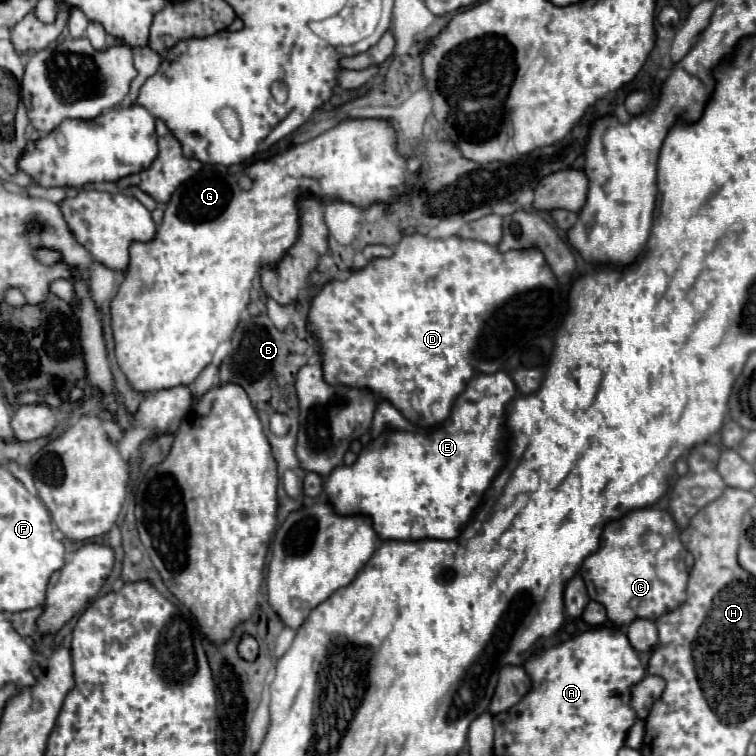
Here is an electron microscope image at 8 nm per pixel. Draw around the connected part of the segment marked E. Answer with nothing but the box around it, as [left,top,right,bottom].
[324,374,516,540]

